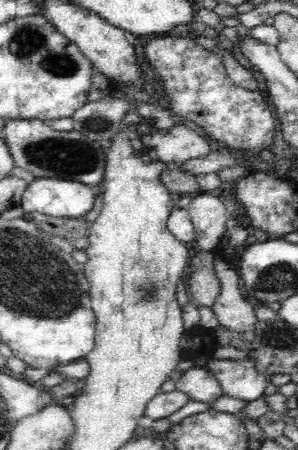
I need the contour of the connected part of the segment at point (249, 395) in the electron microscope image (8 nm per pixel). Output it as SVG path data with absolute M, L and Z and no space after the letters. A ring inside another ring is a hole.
M213 358L207 361L208 369L213 370L225 396L251 402L265 396L267 376L259 373L249 360Z

